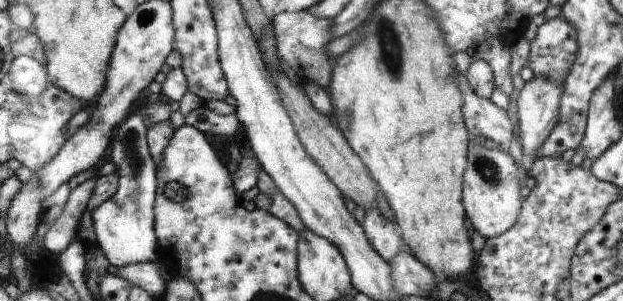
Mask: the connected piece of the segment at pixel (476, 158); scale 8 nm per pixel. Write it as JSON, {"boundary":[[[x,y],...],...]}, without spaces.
{"boundary":[[[478,139],[471,142],[468,153],[468,166],[464,177],[464,209],[467,210],[468,219],[484,238],[500,236],[516,225],[516,217],[520,215],[522,199],[520,199],[521,173],[518,173],[516,163],[508,155],[507,148],[482,147]]]}

